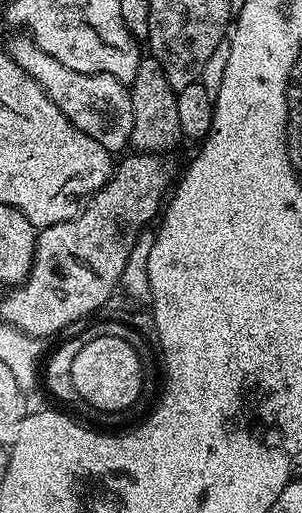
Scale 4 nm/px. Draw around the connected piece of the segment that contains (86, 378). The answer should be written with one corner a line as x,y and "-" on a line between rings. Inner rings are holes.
97,337
90,341
74,357
74,365
70,365
72,390
81,395
96,411
124,411
132,407
140,399
140,390
146,383
142,373
142,365
138,361
138,353
121,341
119,337

